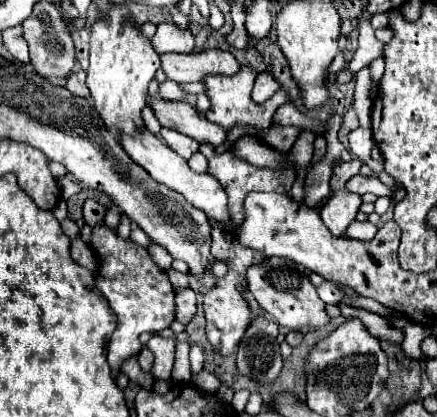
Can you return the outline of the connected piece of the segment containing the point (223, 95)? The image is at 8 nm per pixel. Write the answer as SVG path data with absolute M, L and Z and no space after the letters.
M241 67L241 71L233 77L225 77L225 75L211 75L207 79L203 79L203 85L207 87L207 97L211 99L211 109L207 111L207 119L211 119L213 123L219 123L223 127L235 127L239 125L257 125L261 129L271 125L271 117L275 113L275 109L283 103L287 103L287 93L285 91L277 91L267 103L257 105L251 99L251 89L253 89L253 81L255 81L257 71L251 67Z

